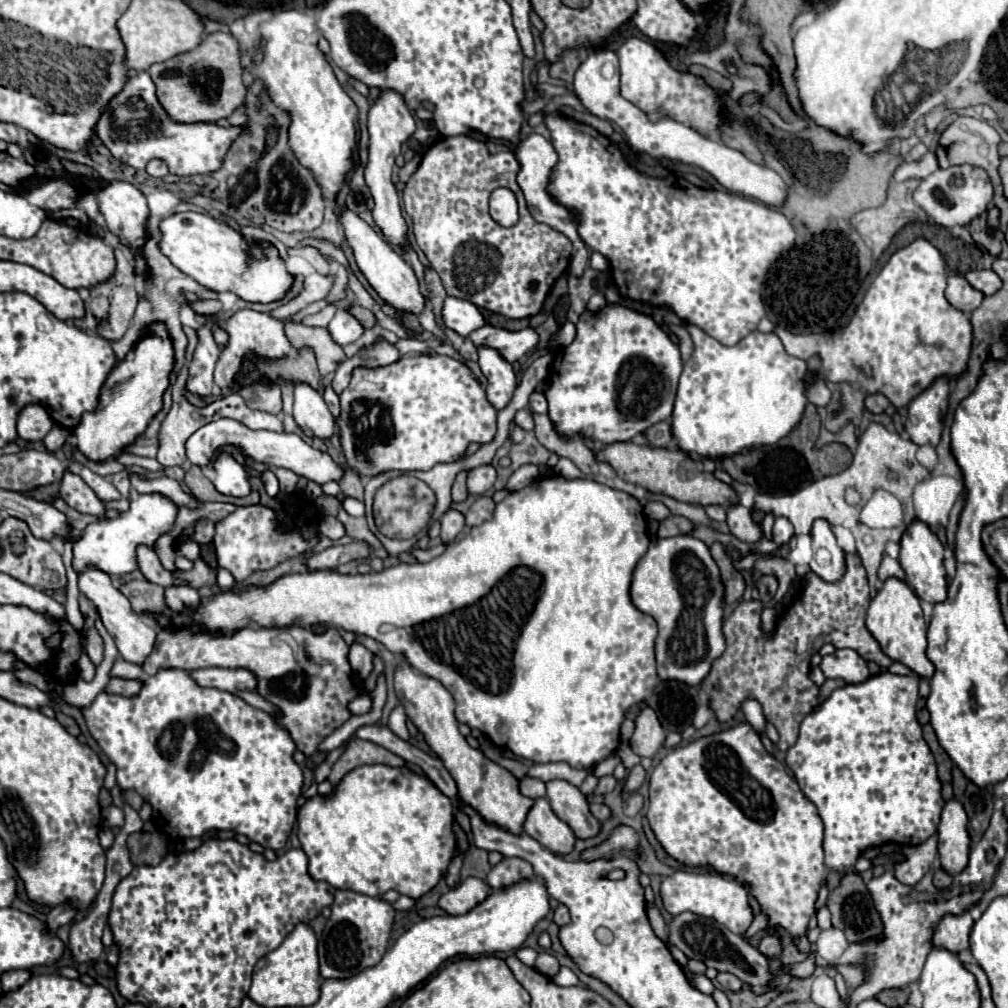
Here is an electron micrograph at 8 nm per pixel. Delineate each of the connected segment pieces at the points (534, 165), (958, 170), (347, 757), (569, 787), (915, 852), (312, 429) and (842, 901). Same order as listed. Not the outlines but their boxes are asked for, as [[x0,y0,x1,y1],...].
[[515,134,590,276],[913,164,993,228],[329,738,405,786],[547,780,601,840],[895,834,937,886],[293,384,335,440],[827,872,883,944]]

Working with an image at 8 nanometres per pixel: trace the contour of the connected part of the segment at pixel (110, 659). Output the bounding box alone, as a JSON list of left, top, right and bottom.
[63,616,119,710]

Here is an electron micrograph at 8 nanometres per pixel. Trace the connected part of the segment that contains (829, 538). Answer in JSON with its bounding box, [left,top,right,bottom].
[811,520,845,582]

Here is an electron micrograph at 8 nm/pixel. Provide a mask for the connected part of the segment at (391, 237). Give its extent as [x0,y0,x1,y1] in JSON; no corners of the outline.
[365,90,415,250]

